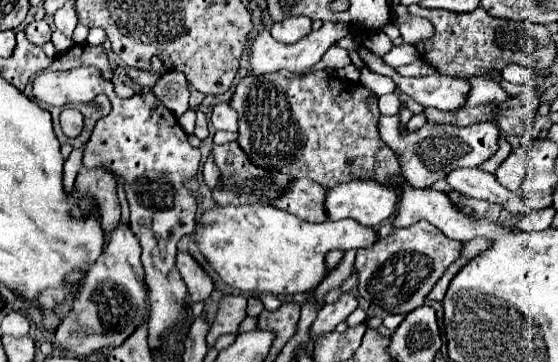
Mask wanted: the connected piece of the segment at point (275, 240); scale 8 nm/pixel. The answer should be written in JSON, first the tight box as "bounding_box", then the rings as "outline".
{"bounding_box":[195,204,329,294],"outline":[[[269,204],[215,206],[203,212],[195,240],[221,280],[243,292],[303,294],[315,290],[329,272],[326,254],[315,244],[315,222],[297,220]]]}

